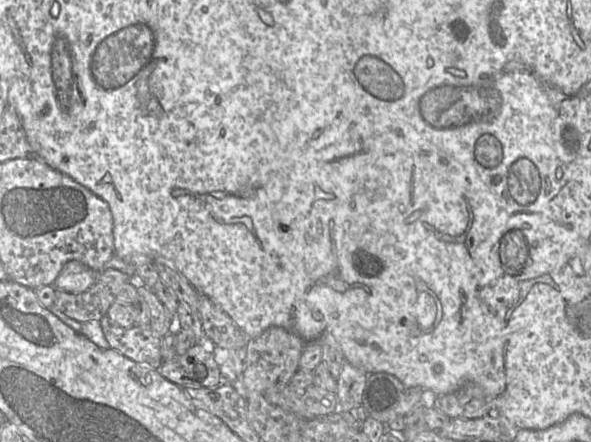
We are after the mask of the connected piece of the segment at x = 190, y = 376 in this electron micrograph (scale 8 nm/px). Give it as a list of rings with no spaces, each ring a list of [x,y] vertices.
[[[201,344],[181,356],[163,361],[158,374],[180,388],[215,388],[222,383],[213,353],[206,351]]]

